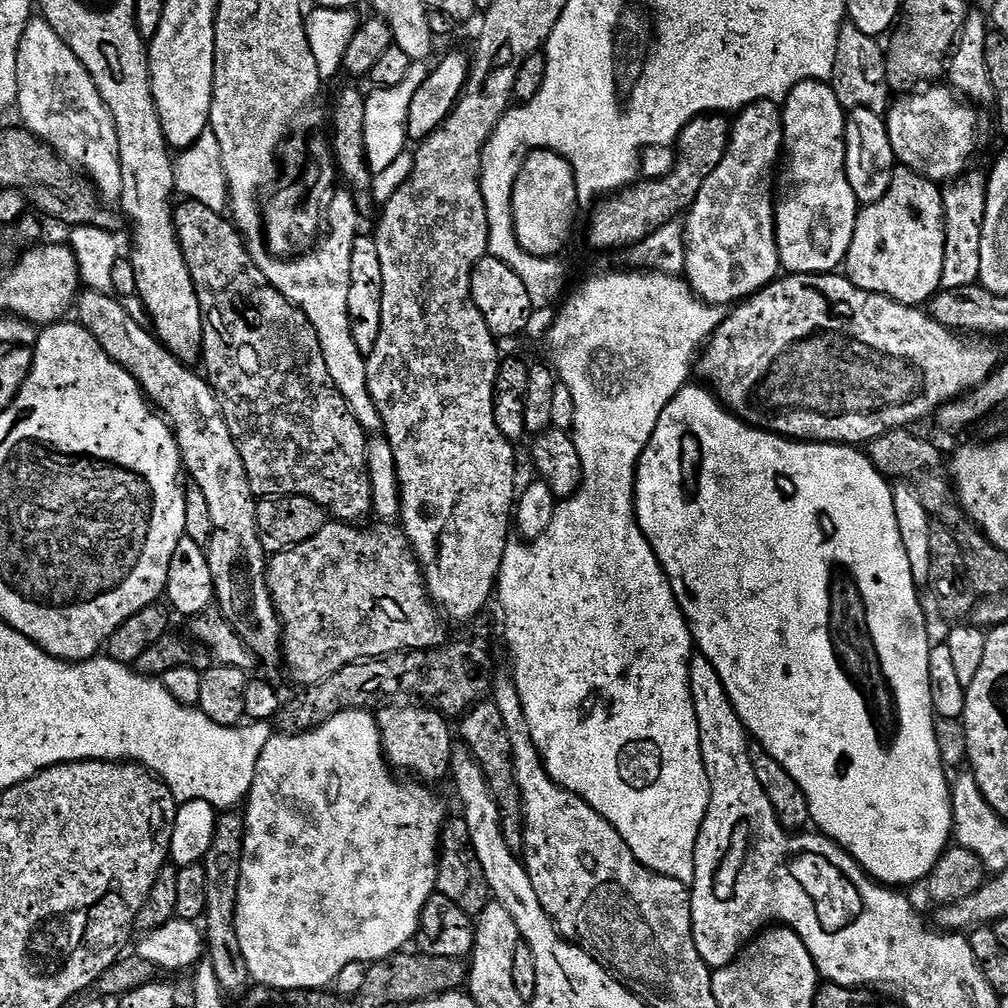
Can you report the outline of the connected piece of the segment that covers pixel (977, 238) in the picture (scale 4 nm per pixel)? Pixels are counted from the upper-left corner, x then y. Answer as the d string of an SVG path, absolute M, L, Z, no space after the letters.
M969 171L963 178L949 183L944 193L944 261L942 262L941 285L945 289L973 287L980 279L982 266L982 226L986 218L988 178L982 171Z

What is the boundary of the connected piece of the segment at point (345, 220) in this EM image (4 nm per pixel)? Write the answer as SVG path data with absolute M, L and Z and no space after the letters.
M348 190L337 191L326 213L326 235L315 248L299 258L268 258L268 261L263 261L262 267L273 289L301 308L314 326L320 339L322 354L326 358L326 370L330 370L330 378L334 378L334 389L346 405L347 411L354 414L356 421L367 433L376 434L382 429L382 420L367 390L367 359L354 342L348 317L350 254L354 250L356 237L362 232L360 223L362 217L356 208L353 193Z

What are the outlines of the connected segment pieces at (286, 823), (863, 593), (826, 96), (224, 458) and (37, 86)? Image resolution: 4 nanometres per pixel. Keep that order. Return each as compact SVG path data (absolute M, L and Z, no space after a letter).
M368 710L343 712L334 718L330 718L325 724L320 724L316 728L309 729L308 732L274 734L266 742L266 746L258 758L258 766L254 774L252 789L250 789L246 797L246 805L248 804L248 808L246 807L246 819L244 821L242 874L240 875L240 889L238 890L238 898L236 899L236 933L238 934L238 946L242 946L242 958L246 958L252 979L257 984L280 988L283 992L294 990L295 988L327 989L329 986L335 985L336 979L348 963L364 963L369 965L374 960L385 960L387 956L395 956L397 952L407 949L409 947L408 943L411 945L416 939L417 932L420 931L420 915L422 914L422 910L426 906L428 899L436 892L436 865L438 863L438 853L442 847L442 835L440 836L440 831L444 828L444 804L428 789L431 787L425 786L420 782L414 782L416 784L399 784L392 777L394 772L384 755L384 741L380 735L380 726L377 717L375 715L371 716L372 714Z
M685 386L680 389L679 394L671 400L662 410L662 418L658 418L658 426L654 426L654 434L646 446L646 450L640 456L640 463L636 465L636 521L644 532L644 539L652 545L652 550L660 559L664 573L672 581L672 589L676 592L676 601L684 616L688 620L688 628L692 631L692 643L698 649L699 655L705 656L709 662L718 670L718 678L722 678L722 686L726 686L726 694L734 706L734 710L740 715L740 721L748 729L748 735L755 743L774 757L777 762L802 786L808 803L806 811L812 815L812 820L817 829L823 835L829 836L836 841L841 848L845 848L864 867L864 871L873 880L885 886L904 886L900 884L916 884L923 881L930 873L932 867L940 861L950 841L954 836L952 827L952 790L950 787L950 776L947 776L944 760L940 754L939 742L936 737L937 717L934 712L934 676L929 667L928 642L928 620L924 617L924 608L920 605L921 593L916 586L916 580L912 577L910 570L910 558L906 558L906 550L902 546L902 538L899 530L896 529L896 511L894 510L894 488L886 477L873 466L871 458L859 447L847 444L817 444L815 442L801 442L777 436L775 432L757 430L751 424L745 422L741 417L728 412L711 396L713 393L707 387L692 388Z
M805 80L795 83L785 97L781 120L784 123L784 141L786 143L786 150L790 152L788 160L788 168L786 174L781 177L781 184L778 188L777 206L776 206L776 241L778 242L779 258L781 267L791 275L825 275L837 271L845 263L850 246L853 240L854 226L856 225L857 214L859 207L854 205L856 195L852 191L849 180L845 174L845 142L844 142L844 121L846 114L844 109L839 104L835 93L829 83L825 81Z
M81 291L74 305L74 312L80 315L77 316L79 324L96 339L102 350L106 350L115 364L122 366L139 382L144 395L172 425L180 447L183 471L190 478L204 478L204 474L214 480L222 480L224 474L236 478L244 463L226 426L212 385L203 375L195 376L190 372L183 361L168 351L148 328L144 329L117 300L115 295Z
M46 19L29 20L20 39L15 107L20 108L23 127L55 148L73 169L87 176L105 201L119 201L124 187L114 118L98 94L86 66L82 66L74 50L62 42Z

